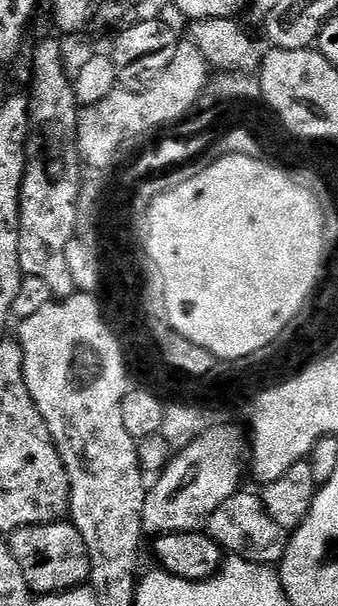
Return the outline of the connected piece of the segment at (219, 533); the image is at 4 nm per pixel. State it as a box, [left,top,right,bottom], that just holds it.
[206,489,290,565]

